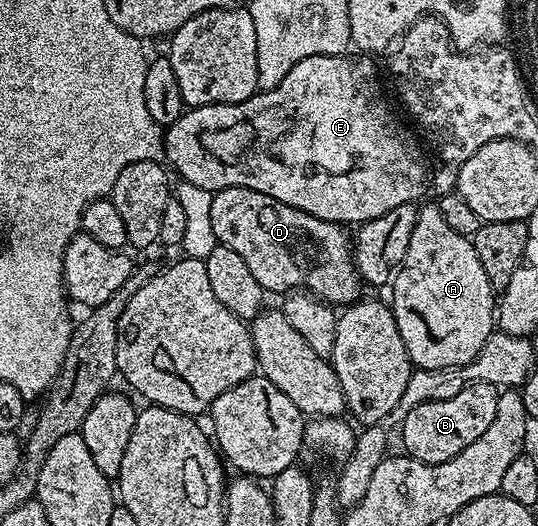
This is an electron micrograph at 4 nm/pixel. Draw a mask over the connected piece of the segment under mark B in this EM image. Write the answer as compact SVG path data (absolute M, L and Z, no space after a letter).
M469 383L451 394L449 401L429 401L417 405L417 409L409 409L401 425L402 450L422 463L440 463L457 457L465 445L473 445L489 429L497 413L499 392L495 383Z

